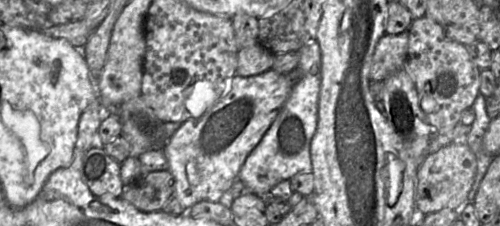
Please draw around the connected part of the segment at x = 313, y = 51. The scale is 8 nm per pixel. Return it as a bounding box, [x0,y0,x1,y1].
[238,40,321,197]

